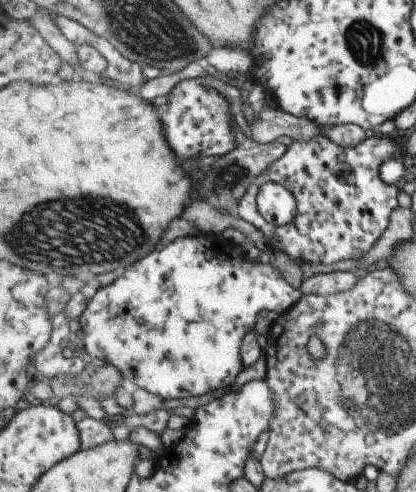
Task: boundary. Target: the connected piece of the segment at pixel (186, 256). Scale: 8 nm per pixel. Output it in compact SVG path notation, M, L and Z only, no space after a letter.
M204 234L198 237L180 237L172 241L161 250L154 251L150 256L138 262L133 270L125 272L111 285L100 288L93 297L89 298L87 311L81 316L80 322L85 332L84 345L88 353L92 357L104 358L110 365L116 365L125 374L133 388L149 390L165 399L192 398L192 396L200 396L200 394L208 394L214 390L225 390L231 387L246 367L243 361L243 342L245 336L256 328L260 314L264 310L274 310L280 315L285 314L292 310L303 296L303 290L289 283L274 265L252 262L239 245L234 245L221 236Z

